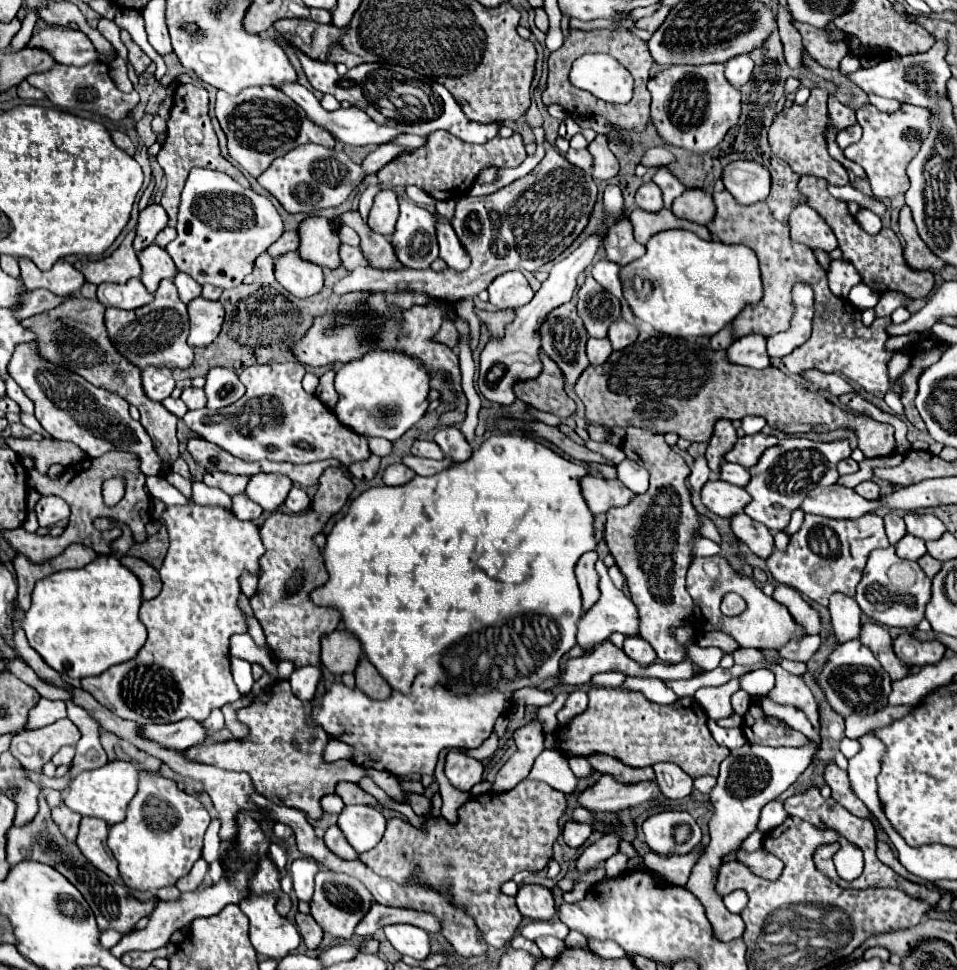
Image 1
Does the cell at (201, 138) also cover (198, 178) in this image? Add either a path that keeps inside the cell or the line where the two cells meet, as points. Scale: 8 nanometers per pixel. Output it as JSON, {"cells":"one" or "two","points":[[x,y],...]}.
{"cells":"two","points":[[176,228],[180,196],[191,169],[209,168],[213,171],[220,171],[238,181],[244,188],[251,188]]}

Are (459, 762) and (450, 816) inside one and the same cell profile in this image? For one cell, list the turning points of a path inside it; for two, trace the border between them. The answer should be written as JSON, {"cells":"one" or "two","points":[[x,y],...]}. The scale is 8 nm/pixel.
{"cells":"two","points":[[452,750],[447,755],[445,775],[447,776],[447,779],[449,779],[453,787],[456,787],[461,791],[470,792]]}

